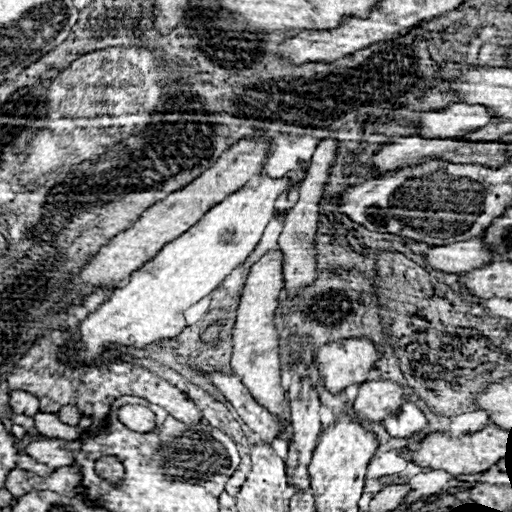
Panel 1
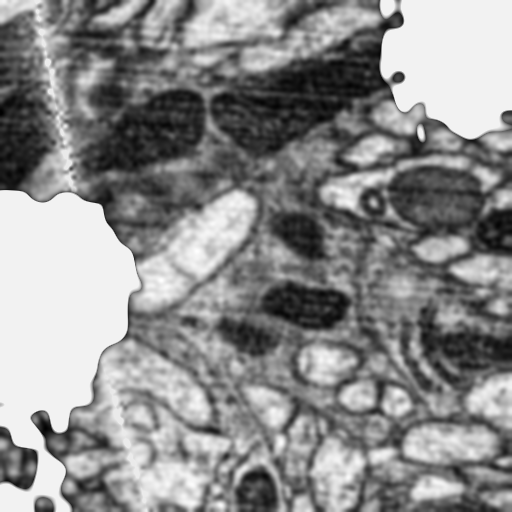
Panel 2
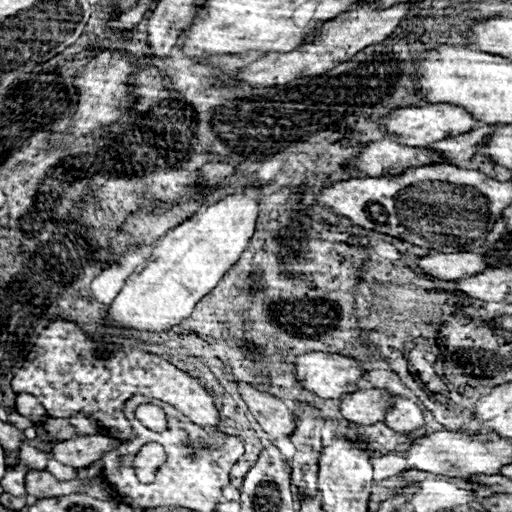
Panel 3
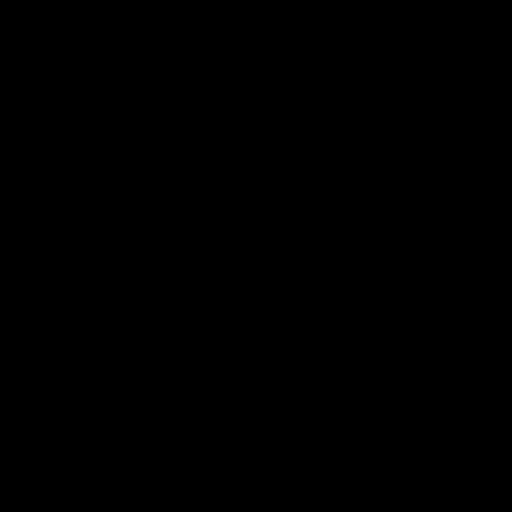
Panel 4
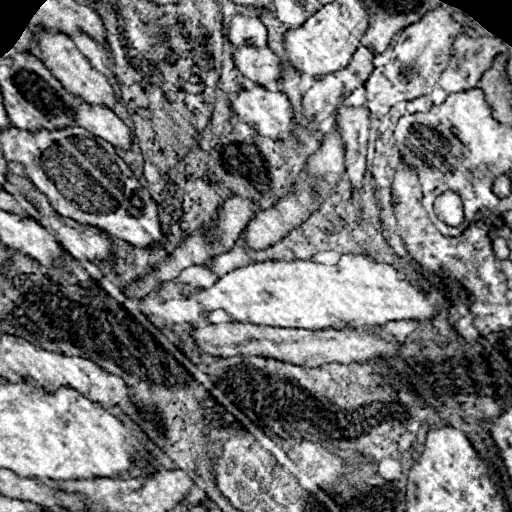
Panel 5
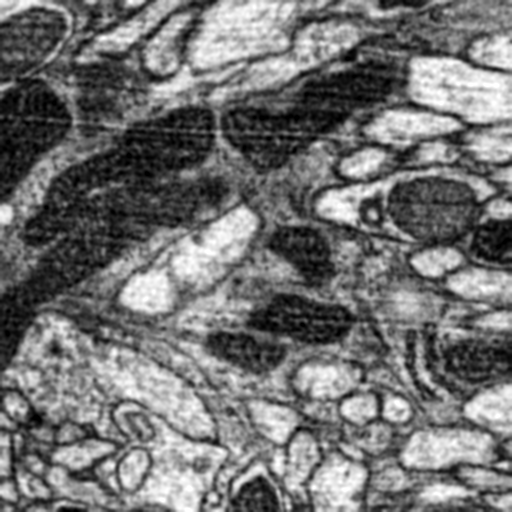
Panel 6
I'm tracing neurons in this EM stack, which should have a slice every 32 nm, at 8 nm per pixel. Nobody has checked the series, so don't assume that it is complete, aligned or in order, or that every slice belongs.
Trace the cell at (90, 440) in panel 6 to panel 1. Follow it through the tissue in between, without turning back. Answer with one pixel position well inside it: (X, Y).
(57, 454)

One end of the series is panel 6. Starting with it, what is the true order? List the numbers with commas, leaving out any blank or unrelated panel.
6, 2, 3, 5, 1

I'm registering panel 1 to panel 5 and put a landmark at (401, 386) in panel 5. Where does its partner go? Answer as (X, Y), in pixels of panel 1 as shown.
(57, 254)

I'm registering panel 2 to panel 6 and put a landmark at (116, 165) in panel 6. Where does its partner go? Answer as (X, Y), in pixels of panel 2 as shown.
(110, 151)

